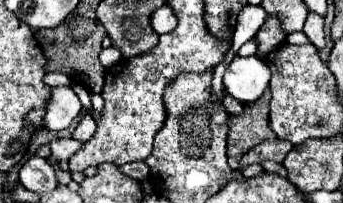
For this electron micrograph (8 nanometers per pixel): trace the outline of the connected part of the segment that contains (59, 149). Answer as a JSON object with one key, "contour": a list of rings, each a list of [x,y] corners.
{"contour":[[[58,138],[58,140],[52,140],[48,146],[52,150],[50,158],[54,162],[60,162],[60,160],[68,160],[82,146],[82,142],[72,140],[72,138]]]}

